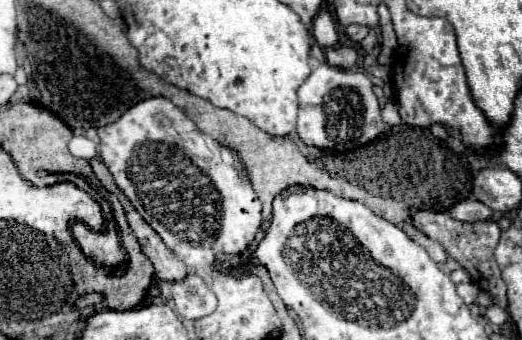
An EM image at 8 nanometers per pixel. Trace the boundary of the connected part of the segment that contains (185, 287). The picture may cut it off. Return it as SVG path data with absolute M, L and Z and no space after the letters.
M187 274L181 282L173 282L173 302L181 318L197 320L211 314L217 306L215 294L197 278L197 274Z

